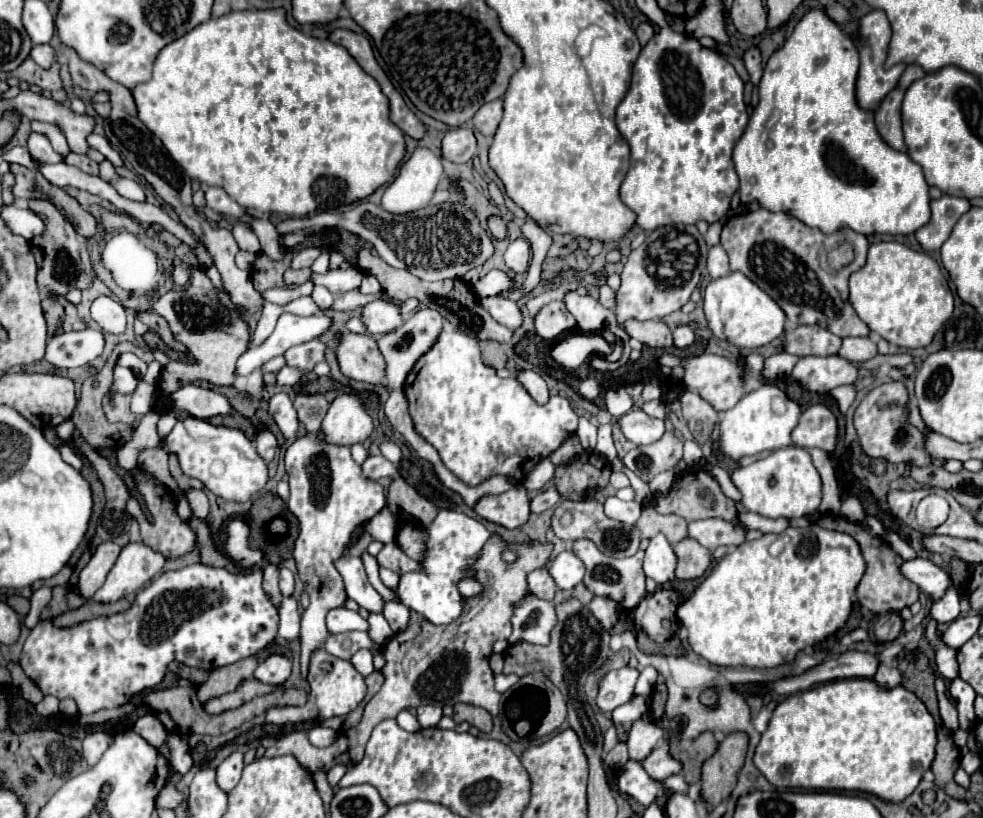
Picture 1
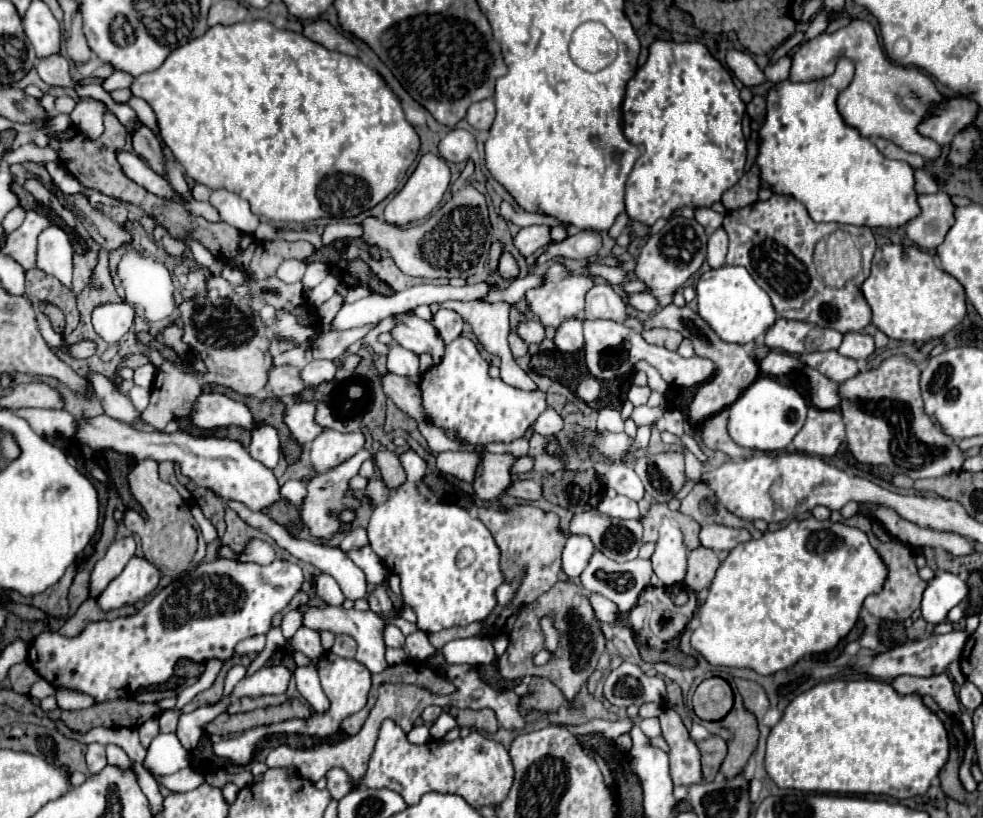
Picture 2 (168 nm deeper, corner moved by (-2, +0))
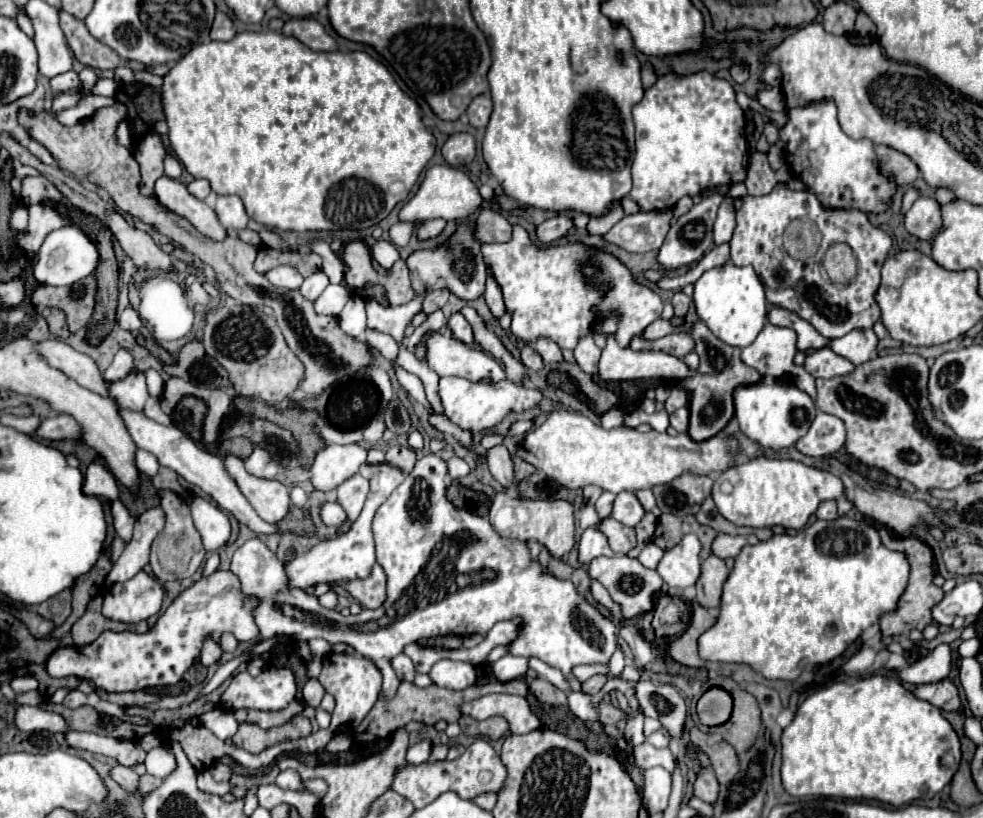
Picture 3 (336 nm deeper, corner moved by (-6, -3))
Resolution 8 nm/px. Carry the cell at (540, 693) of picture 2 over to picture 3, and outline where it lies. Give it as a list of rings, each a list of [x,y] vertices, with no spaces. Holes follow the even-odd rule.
[[[540,677],[538,679],[532,679],[530,681],[530,691],[544,705],[550,705],[550,707],[562,707],[562,705],[566,705],[566,693],[560,691],[558,687],[554,687],[546,679],[540,679]]]

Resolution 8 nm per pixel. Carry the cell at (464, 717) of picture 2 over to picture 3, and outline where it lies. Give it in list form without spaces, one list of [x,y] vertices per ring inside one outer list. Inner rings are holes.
[[[490,717],[490,719],[484,719],[484,721],[470,719],[466,729],[464,729],[466,735],[472,735],[472,737],[482,735],[482,737],[490,737],[492,741],[506,735],[506,731],[508,731],[508,723],[502,717]]]

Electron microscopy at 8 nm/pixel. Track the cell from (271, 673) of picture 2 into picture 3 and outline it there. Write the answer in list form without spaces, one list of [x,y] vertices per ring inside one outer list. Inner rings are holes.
[[[266,667],[258,677],[250,677],[246,671],[234,675],[220,705],[228,711],[242,707],[276,711],[286,707],[294,697],[296,681],[292,671],[284,667]]]

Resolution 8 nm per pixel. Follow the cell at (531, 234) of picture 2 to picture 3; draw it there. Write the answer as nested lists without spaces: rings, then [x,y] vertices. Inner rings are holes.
[[[556,215],[552,219],[546,219],[544,223],[540,223],[536,227],[536,237],[542,241],[542,243],[554,243],[558,241],[560,237],[566,235],[566,231],[572,227],[572,219],[564,217],[564,215]]]

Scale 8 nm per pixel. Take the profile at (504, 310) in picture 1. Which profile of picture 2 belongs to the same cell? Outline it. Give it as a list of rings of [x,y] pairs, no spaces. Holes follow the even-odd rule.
[[[522,320],[520,326],[518,326],[518,334],[522,336],[522,340],[526,344],[538,344],[546,338],[546,332],[544,332],[544,326],[536,320]]]

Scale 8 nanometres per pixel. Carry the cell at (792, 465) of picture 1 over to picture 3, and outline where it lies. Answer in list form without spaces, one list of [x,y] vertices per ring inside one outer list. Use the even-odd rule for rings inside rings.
[[[756,457],[726,469],[712,485],[712,499],[718,511],[728,521],[746,527],[782,525],[786,529],[802,529],[820,503],[838,501],[840,497],[844,497],[844,483],[836,475],[792,459]]]

